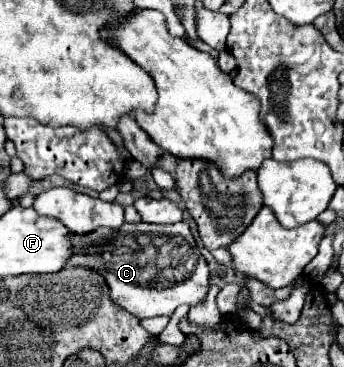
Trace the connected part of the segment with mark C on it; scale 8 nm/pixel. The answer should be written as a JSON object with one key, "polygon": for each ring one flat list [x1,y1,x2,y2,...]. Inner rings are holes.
{"polygon":[[180,221,172,225,152,225,152,223,124,223,122,229,100,227,94,233,76,235,70,233,72,257,68,257,66,267,88,267,100,273,110,289,112,303,120,305,134,317,158,317,172,315,180,305,196,305,204,299,208,291,210,269,206,259,196,247,196,241,190,233,190,227],[132,227,132,229,128,229],[166,235,166,237,162,237],[164,245,166,249,176,249,176,265,174,269,158,269,156,255]]}

